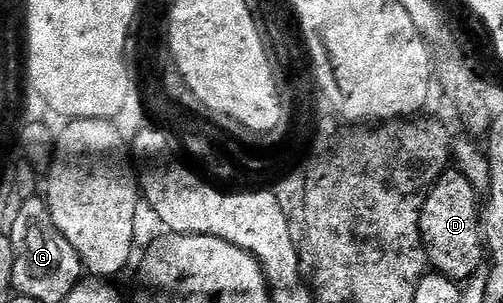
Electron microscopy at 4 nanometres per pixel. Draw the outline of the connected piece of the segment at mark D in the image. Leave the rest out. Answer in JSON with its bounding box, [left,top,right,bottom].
[420,167,486,283]

